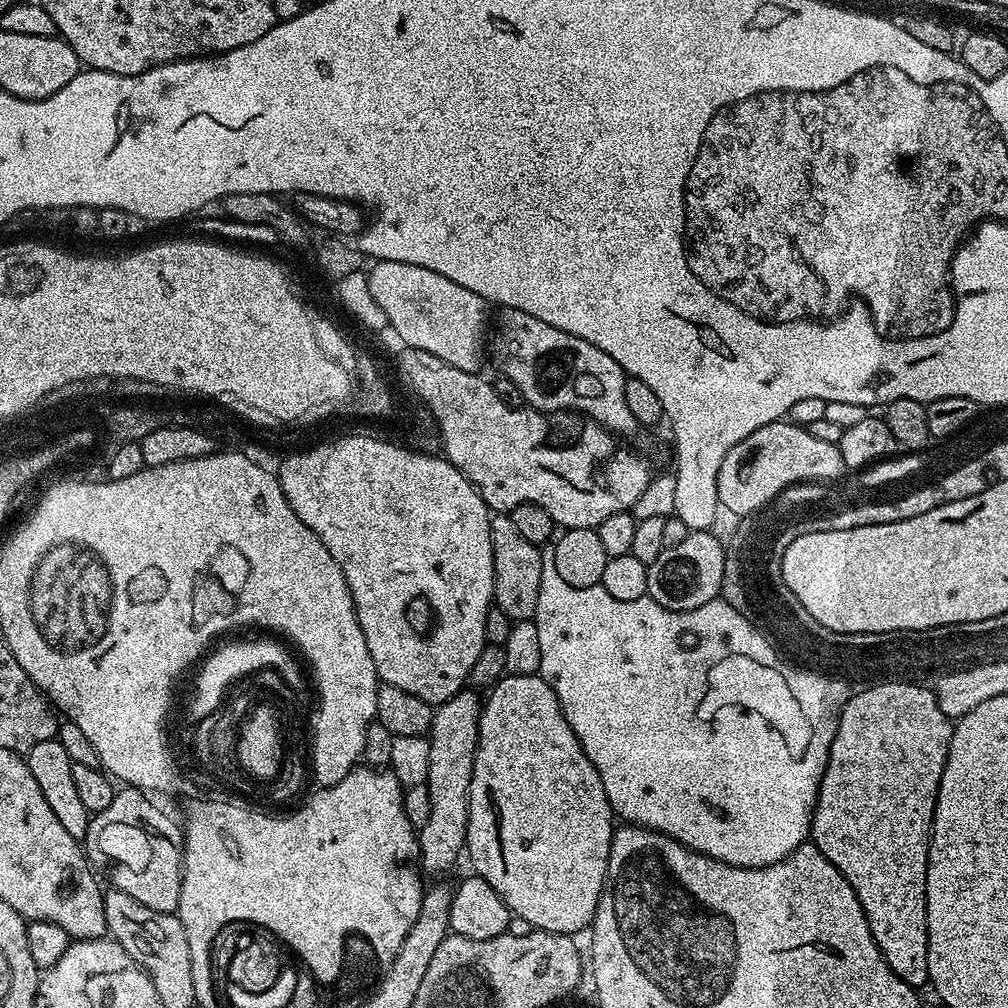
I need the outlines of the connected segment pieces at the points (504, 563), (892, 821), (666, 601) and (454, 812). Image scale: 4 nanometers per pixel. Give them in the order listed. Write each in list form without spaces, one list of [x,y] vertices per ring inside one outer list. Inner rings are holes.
[[[496,514],[490,522],[490,546],[494,554],[495,607],[502,609],[512,621],[532,620],[538,606],[538,586],[542,582],[542,562],[545,557],[537,545],[526,542],[514,526],[511,515]]]
[[[876,682],[864,686],[860,693],[849,695],[846,706],[840,715],[838,730],[834,734],[834,742],[830,746],[828,765],[820,780],[820,789],[816,799],[816,809],[812,815],[811,843],[822,853],[832,865],[850,882],[862,910],[866,914],[866,922],[870,926],[870,934],[874,934],[874,942],[890,970],[902,982],[911,988],[923,989],[928,984],[928,927],[926,926],[926,874],[928,873],[928,838],[932,834],[932,819],[938,798],[938,786],[942,782],[942,770],[946,766],[948,747],[954,727],[953,721],[944,713],[936,700],[936,694],[923,683]]]
[[[692,530],[678,546],[664,547],[662,554],[648,565],[648,596],[666,610],[681,612],[706,606],[721,595],[725,545],[712,530]]]
[[[461,690],[432,713],[430,742],[430,818],[418,830],[418,863],[425,873],[448,872],[462,856],[468,843],[468,795],[478,746],[481,697],[472,690]]]

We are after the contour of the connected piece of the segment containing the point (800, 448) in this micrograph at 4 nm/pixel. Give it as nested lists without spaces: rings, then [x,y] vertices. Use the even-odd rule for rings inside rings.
[[[787,419],[775,420],[773,424],[754,430],[738,446],[734,446],[722,458],[722,470],[718,470],[718,498],[723,511],[733,512],[736,518],[747,517],[748,509],[756,507],[768,499],[772,492],[788,480],[800,476],[834,476],[845,474],[839,444],[821,442],[808,433],[807,427],[789,422]]]

